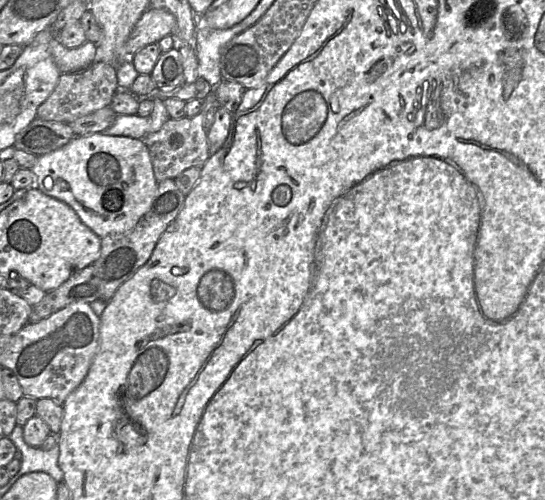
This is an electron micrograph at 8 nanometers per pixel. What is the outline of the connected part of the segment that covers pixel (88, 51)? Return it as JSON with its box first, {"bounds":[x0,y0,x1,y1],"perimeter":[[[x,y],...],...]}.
{"bounds":[48,34,97,73],"perimeter":[[[55,34],[49,41],[48,48],[61,73],[81,71],[97,60],[97,46],[90,41],[77,48],[67,48],[59,42]]]}

